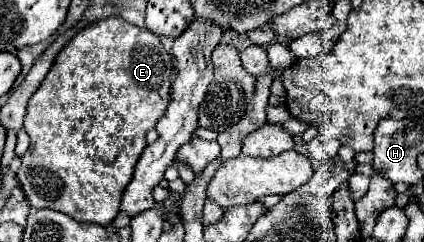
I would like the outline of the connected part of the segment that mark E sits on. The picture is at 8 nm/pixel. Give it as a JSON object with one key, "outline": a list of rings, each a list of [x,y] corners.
{"outline":[[[109,16],[81,30],[57,56],[47,78],[31,96],[25,116],[25,130],[31,138],[29,150],[21,156],[17,180],[23,186],[31,208],[59,210],[79,222],[109,226],[121,204],[133,168],[147,146],[145,136],[155,128],[171,102],[173,58],[161,40],[147,28],[133,26],[121,16]]]}

